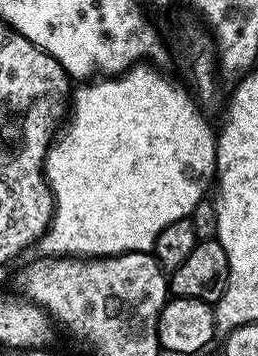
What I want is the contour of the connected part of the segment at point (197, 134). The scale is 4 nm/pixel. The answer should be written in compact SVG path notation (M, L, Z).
M138 65L130 67L123 75L102 78L100 81L90 82L72 92L73 116L69 119L69 128L58 134L52 140L47 154L45 154L45 180L53 191L53 220L46 229L44 237L39 240L40 254L45 257L104 257L107 255L122 255L128 251L152 252L157 235L171 221L179 221L192 216L195 205L199 205L206 198L205 190L210 190L217 173L217 135L215 127L201 116L202 108L195 102L194 96L188 90L176 87L165 75L160 75L153 65Z

